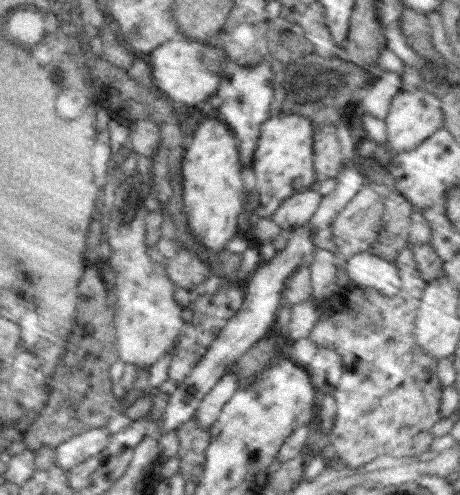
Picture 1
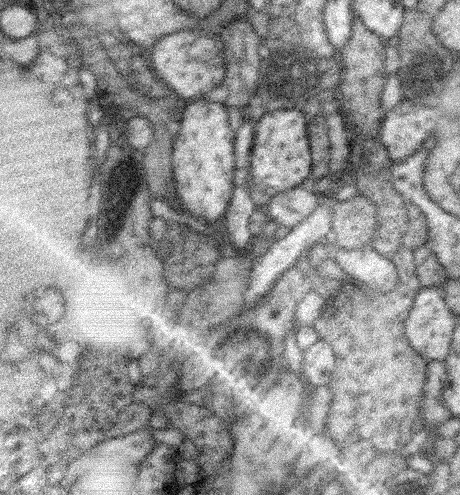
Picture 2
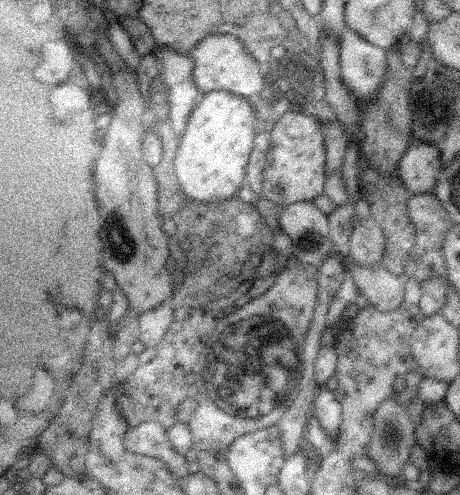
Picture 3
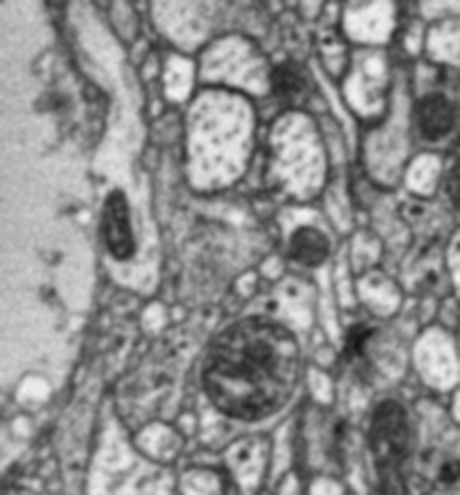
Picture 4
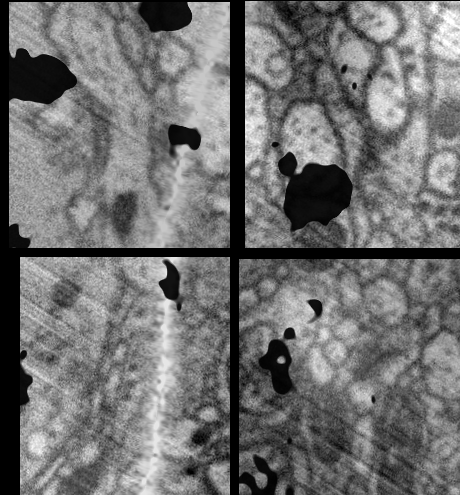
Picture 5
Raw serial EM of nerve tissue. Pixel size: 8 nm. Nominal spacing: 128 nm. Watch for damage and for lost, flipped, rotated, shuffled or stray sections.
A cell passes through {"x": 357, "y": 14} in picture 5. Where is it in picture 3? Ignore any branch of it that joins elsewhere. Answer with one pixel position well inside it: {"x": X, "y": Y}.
{"x": 383, "y": 10}

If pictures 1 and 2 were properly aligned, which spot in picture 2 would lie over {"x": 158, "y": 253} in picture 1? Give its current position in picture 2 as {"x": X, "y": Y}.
{"x": 149, "y": 246}

